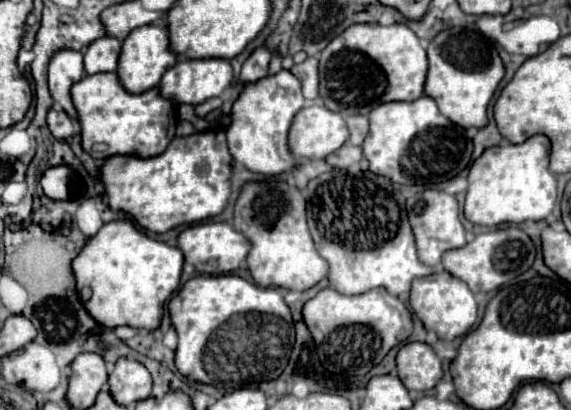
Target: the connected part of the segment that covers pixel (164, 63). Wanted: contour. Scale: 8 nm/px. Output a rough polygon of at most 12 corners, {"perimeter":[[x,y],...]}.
{"perimeter":[[165,25],[131,31],[119,55],[127,91],[157,87],[175,65]]}

